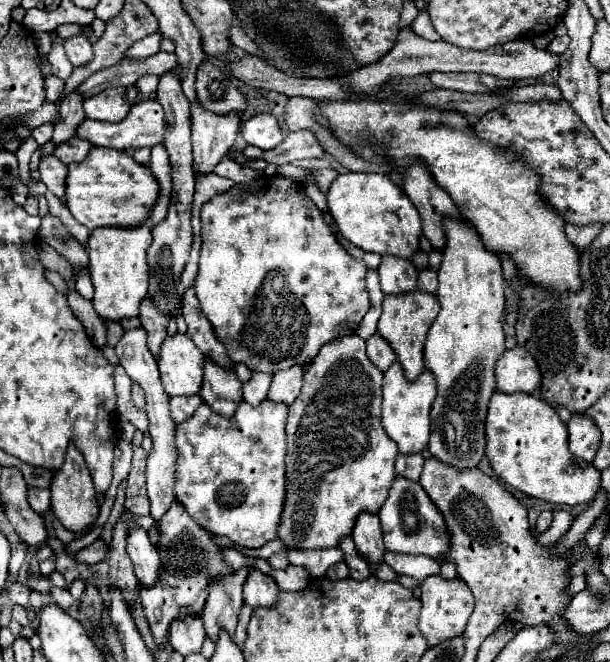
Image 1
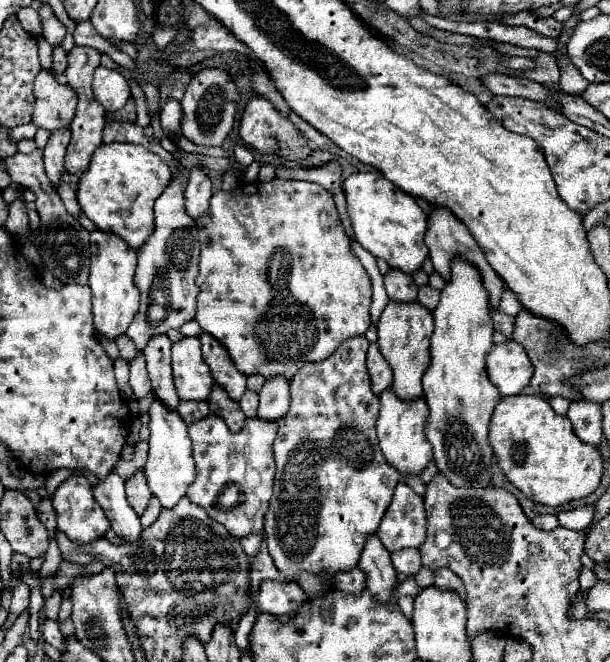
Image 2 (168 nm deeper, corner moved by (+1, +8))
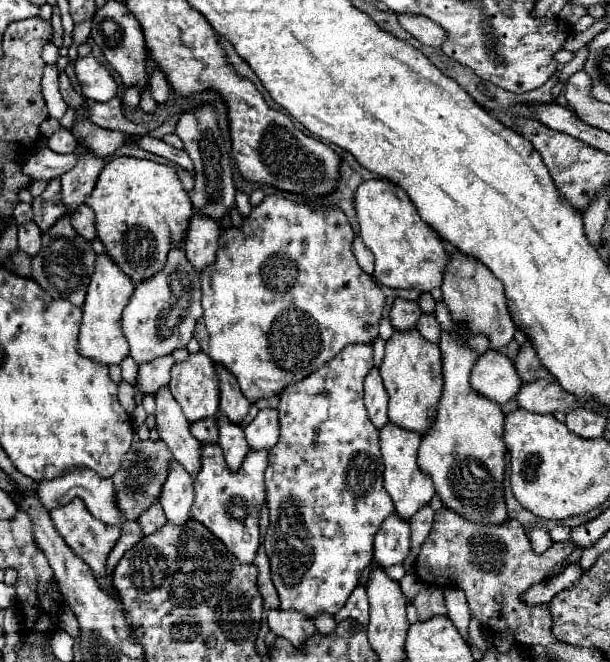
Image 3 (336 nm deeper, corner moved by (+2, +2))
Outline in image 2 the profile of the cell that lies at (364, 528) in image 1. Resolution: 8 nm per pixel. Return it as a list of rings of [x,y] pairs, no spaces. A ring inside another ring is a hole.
[[[369,535],[359,559],[359,567],[367,577],[367,589],[379,601],[387,601],[387,595],[391,593],[391,585],[397,585],[397,577],[395,577],[397,573],[389,555],[391,553],[385,551],[379,537]]]

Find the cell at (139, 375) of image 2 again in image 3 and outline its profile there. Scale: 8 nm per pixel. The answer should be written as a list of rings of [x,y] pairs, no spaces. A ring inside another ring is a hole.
[[[166,355],[166,357],[158,357],[158,361],[140,365],[138,389],[146,395],[146,393],[156,393],[158,389],[166,387],[170,383],[170,367],[174,363],[176,361],[170,355]]]

